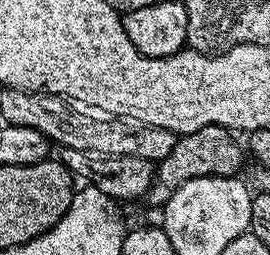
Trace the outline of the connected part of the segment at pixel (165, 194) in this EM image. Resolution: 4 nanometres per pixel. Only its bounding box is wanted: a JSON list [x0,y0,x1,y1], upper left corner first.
[147,125,243,209]

